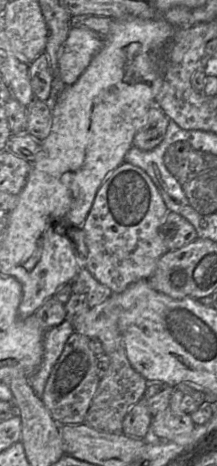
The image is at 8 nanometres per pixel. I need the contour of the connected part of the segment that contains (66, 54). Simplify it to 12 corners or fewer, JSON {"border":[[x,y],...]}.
{"border":[[73,25],[58,70],[73,85],[101,50],[103,40]]}

